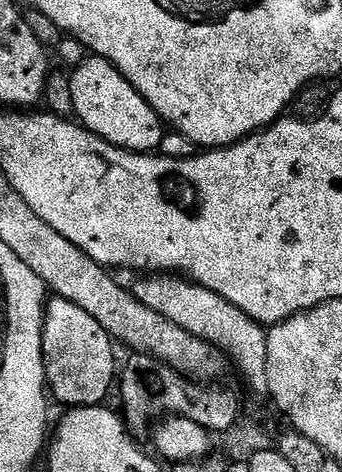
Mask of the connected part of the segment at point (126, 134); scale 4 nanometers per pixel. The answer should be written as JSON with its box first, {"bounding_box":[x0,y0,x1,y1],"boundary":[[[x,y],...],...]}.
{"bounding_box":[68,57,166,151],"boundary":[[[85,57],[84,63],[71,71],[68,83],[70,96],[74,96],[75,117],[84,129],[123,150],[159,151],[160,141],[166,133],[164,123],[154,108],[146,104],[143,96],[105,58]]]}

